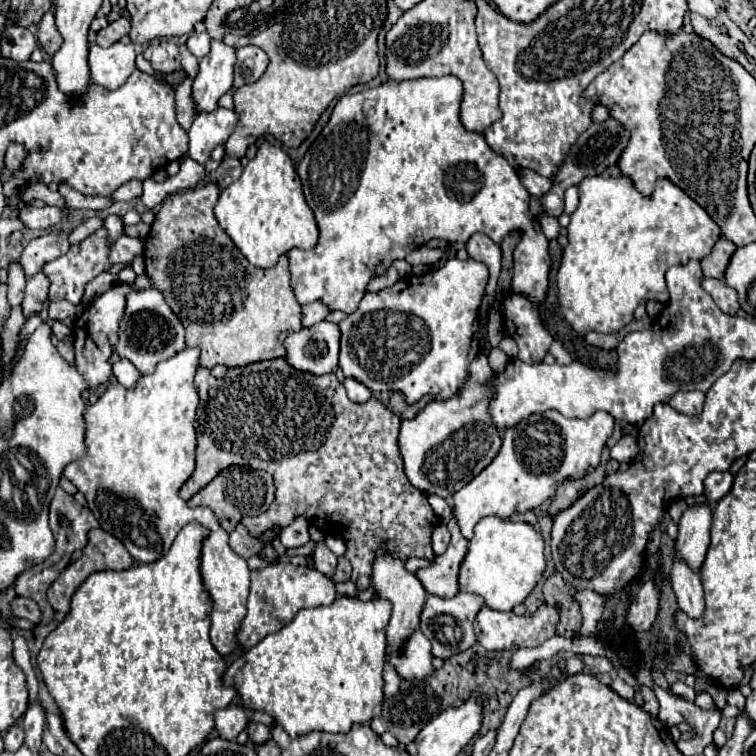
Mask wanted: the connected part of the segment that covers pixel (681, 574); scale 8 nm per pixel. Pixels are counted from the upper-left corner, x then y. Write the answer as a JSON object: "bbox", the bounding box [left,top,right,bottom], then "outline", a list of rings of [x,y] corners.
{"bbox":[671,550,705,618],"outline":[[[673,550],[673,566],[671,566],[671,584],[677,594],[677,604],[681,610],[685,610],[691,618],[699,618],[705,610],[703,600],[703,586],[701,578],[687,562],[683,562],[677,552]]]}

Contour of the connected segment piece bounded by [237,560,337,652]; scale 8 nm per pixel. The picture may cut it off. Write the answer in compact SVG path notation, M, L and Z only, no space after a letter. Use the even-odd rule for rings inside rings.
M269 562L265 568L251 572L251 594L247 602L247 616L241 622L241 628L237 632L237 642L241 646L241 652L251 650L259 640L263 640L267 634L281 630L287 626L295 614L301 608L311 606L329 606L337 598L335 584L331 578L321 574L315 568L309 566L295 566L291 562Z

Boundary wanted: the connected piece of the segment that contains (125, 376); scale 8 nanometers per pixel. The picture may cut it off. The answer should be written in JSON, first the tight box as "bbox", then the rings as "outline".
{"bbox":[113,358,141,390],"outline":[[[121,358],[113,364],[113,376],[121,386],[127,386],[131,390],[131,386],[135,386],[135,382],[141,378],[141,372],[129,360]]]}

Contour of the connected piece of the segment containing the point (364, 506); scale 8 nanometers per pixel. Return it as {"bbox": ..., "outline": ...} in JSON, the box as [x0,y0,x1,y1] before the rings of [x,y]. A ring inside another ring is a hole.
{"bbox":[179,358,439,590],"outline":[[[285,358],[229,368],[225,378],[215,378],[207,368],[199,366],[195,388],[203,414],[197,410],[197,468],[179,490],[183,500],[189,500],[229,466],[251,466],[253,470],[267,470],[275,480],[275,502],[259,516],[241,518],[241,524],[251,536],[259,536],[275,524],[285,528],[295,518],[303,516],[325,536],[335,536],[345,542],[345,558],[353,566],[353,582],[359,590],[369,588],[371,568],[379,546],[387,546],[395,558],[403,560],[411,556],[425,560],[435,558],[431,530],[439,524],[439,518],[433,514],[427,498],[409,484],[403,472],[403,460],[397,446],[399,416],[377,398],[355,404],[347,398],[345,388],[335,374],[313,376],[309,372],[299,372],[289,366]]]}

